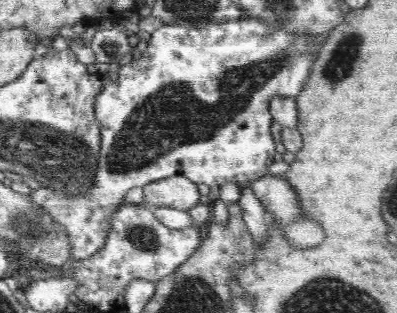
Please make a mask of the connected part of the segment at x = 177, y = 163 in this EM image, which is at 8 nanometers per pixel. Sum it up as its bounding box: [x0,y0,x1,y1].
[29,17,326,261]

